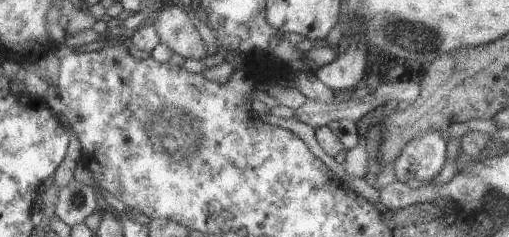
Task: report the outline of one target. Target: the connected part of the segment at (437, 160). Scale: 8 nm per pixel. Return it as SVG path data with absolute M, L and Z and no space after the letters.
M440 131L414 137L400 152L394 164L396 181L433 181L446 163L446 141Z

